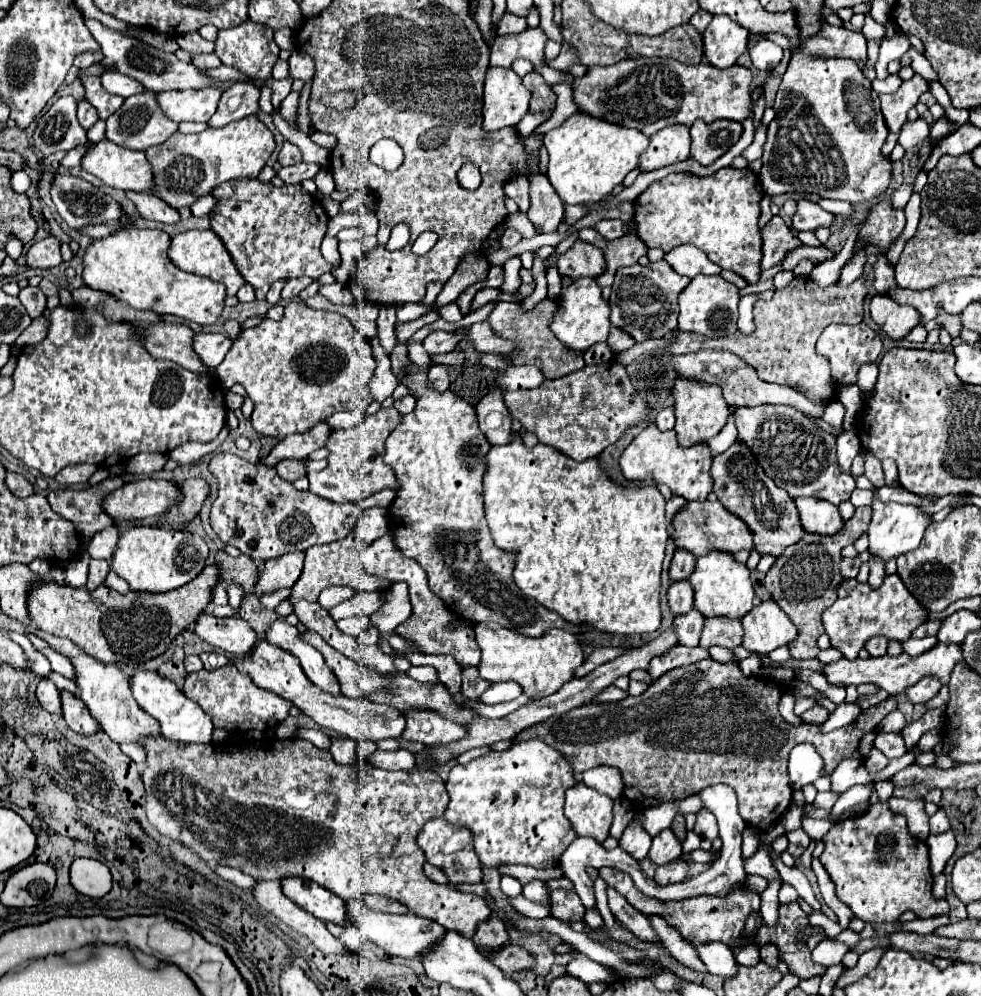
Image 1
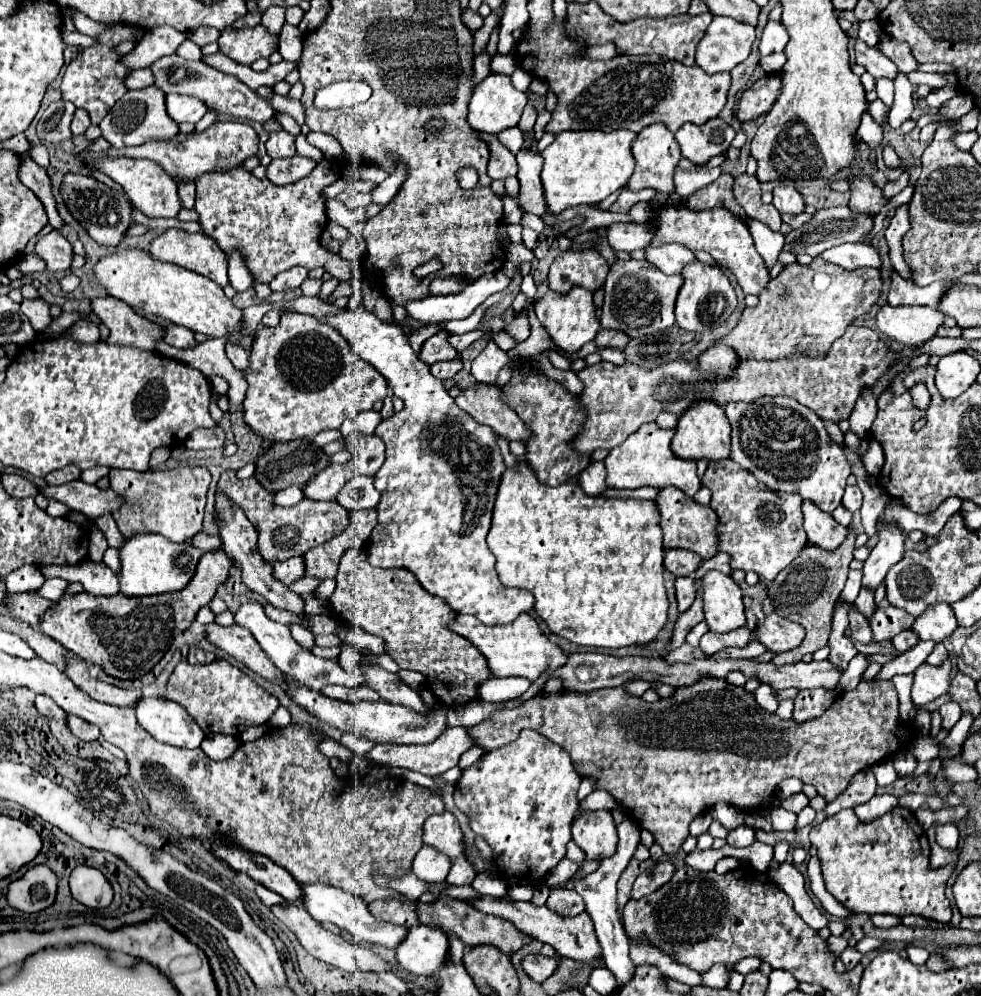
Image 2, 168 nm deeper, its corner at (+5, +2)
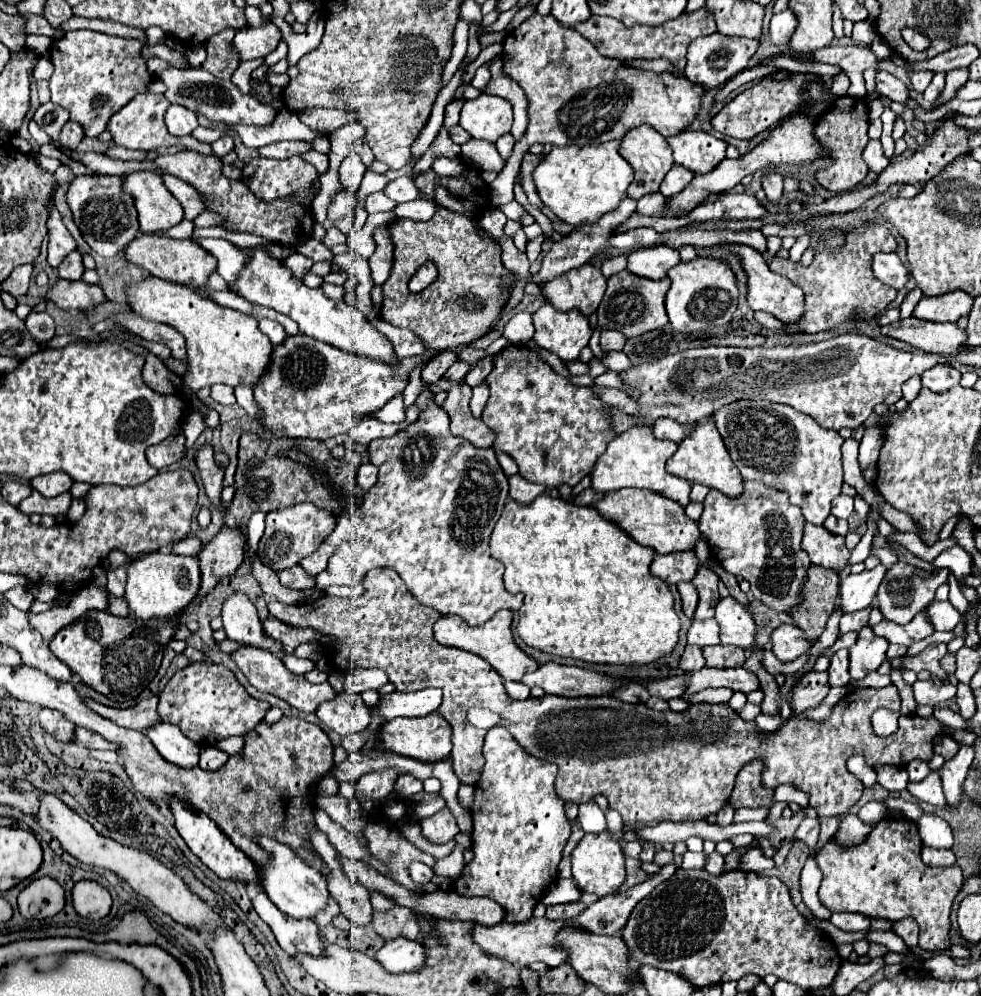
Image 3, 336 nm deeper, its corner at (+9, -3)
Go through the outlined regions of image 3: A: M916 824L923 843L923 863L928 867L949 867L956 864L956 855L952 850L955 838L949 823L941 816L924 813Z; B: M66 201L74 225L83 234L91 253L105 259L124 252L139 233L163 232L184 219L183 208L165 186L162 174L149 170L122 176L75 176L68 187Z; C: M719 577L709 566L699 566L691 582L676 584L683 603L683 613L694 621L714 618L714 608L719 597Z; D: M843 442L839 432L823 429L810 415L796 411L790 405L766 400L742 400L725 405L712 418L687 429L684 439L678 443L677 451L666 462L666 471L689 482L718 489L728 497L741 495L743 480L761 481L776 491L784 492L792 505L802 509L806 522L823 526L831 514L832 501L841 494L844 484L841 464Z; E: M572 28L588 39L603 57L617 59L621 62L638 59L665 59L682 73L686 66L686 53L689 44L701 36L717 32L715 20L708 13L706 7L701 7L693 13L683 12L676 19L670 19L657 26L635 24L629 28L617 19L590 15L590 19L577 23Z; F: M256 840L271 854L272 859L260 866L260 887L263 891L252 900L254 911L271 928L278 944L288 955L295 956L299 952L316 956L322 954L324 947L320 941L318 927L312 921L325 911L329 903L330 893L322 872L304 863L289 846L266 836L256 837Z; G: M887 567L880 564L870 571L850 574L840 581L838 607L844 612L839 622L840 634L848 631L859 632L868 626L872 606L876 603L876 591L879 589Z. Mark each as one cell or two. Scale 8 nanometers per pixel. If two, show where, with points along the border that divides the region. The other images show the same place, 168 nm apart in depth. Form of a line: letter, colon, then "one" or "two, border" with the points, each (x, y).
A: two, border (923, 846), (937, 848), (951, 850)
B: two, border (121, 176), (121, 187), (132, 199), (137, 213), (140, 232)
C: two, border (690, 583), (697, 591), (697, 604), (692, 618)
D: two, border (712, 418), (731, 462), (744, 479)
E: one
F: two, border (263, 890), (265, 895), (290, 917), (298, 919), (309, 918), (311, 920)
G: two, border (871, 606), (857, 610), (844, 613)

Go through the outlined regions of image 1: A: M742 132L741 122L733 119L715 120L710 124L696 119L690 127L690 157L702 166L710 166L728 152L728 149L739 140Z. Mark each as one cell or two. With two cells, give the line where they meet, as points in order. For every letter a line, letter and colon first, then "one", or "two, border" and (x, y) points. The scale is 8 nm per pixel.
A: one

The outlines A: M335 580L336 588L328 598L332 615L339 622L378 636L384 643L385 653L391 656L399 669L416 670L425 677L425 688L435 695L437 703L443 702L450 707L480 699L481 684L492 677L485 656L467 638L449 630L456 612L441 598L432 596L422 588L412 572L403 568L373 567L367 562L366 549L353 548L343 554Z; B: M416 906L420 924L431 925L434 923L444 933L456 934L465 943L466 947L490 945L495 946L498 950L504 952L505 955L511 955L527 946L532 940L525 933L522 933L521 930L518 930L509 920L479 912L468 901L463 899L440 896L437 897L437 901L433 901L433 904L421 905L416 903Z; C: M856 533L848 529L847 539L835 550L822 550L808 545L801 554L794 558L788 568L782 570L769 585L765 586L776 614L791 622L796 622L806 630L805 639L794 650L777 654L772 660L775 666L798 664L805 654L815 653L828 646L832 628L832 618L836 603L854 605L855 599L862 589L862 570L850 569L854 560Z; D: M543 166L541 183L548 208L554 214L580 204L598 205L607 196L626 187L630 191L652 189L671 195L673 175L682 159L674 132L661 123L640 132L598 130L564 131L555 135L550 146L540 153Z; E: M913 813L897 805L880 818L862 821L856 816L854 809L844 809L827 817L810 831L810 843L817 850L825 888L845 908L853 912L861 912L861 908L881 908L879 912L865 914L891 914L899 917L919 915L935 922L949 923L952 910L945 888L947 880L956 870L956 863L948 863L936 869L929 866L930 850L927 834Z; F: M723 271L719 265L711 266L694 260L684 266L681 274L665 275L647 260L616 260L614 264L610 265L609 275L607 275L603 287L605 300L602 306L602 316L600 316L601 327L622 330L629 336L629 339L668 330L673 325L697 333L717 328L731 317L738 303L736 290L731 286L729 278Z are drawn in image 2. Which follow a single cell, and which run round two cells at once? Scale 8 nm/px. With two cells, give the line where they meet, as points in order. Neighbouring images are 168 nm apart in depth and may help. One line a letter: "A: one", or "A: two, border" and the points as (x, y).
A: one
B: one
C: two, border (849, 568), (845, 583), (837, 599), (838, 602)
D: two, border (637, 133), (630, 146), (635, 163), (633, 171), (625, 184), (626, 186)
E: one
F: two, border (681, 274), (682, 283), (677, 292), (673, 310), (675, 324)

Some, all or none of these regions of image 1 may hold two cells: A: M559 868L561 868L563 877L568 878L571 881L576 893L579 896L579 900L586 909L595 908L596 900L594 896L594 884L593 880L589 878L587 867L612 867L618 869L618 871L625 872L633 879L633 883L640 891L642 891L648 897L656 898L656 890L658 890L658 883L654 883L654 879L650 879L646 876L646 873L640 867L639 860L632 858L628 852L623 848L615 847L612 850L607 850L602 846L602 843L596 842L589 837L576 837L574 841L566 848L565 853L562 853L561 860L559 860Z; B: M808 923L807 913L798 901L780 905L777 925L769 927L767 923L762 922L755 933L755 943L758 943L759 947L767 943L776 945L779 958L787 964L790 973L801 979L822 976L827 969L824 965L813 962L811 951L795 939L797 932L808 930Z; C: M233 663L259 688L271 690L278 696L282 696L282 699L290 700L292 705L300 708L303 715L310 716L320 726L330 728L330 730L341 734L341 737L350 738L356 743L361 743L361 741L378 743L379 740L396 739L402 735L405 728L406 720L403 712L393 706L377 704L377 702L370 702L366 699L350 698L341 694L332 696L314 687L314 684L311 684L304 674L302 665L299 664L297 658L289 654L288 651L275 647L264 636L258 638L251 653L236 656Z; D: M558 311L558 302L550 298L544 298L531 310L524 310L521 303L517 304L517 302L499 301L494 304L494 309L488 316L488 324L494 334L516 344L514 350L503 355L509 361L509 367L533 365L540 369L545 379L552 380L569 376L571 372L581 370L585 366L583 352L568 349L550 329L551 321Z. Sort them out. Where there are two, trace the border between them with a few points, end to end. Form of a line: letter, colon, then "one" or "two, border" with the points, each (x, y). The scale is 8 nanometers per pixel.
A: one
B: one
C: one
D: one

